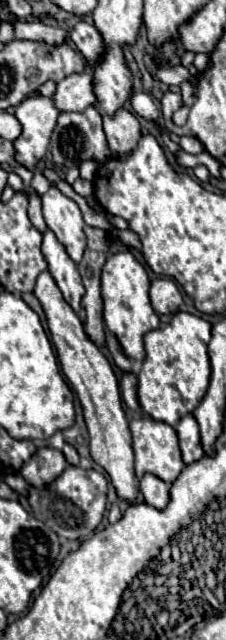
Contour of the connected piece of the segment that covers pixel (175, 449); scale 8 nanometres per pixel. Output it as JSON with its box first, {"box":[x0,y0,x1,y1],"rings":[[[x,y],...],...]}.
{"box":[129,419,185,483],"rings":[[[133,419],[129,429],[133,437],[137,477],[153,473],[165,483],[173,483],[185,467],[175,429],[163,425],[163,421],[151,419]]]}

